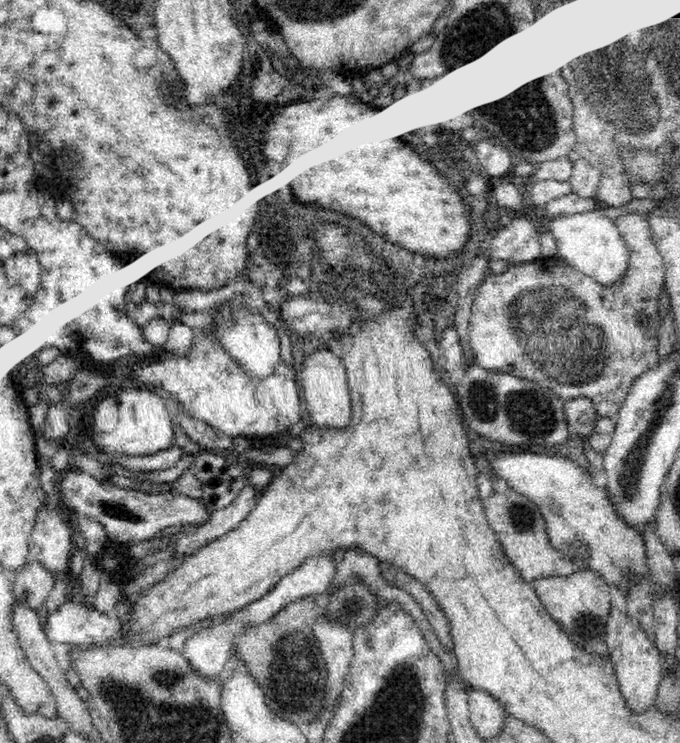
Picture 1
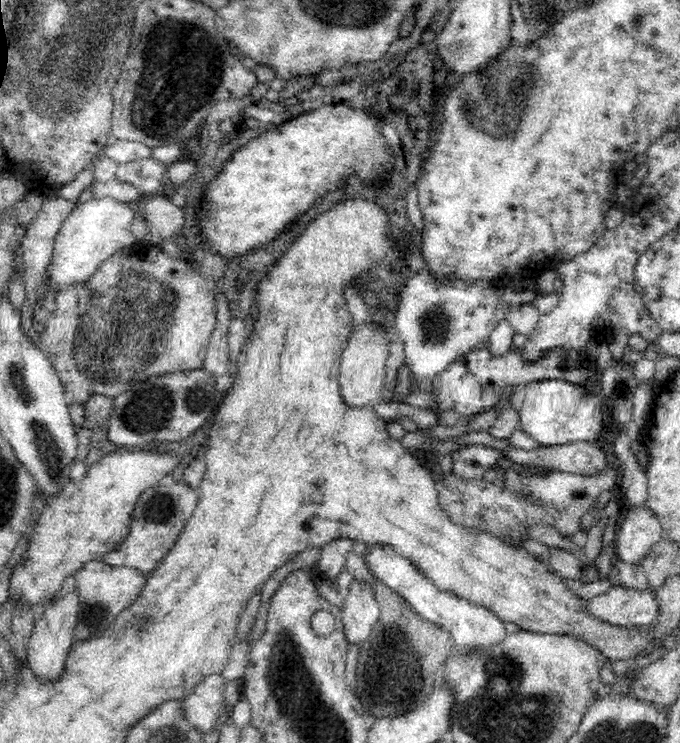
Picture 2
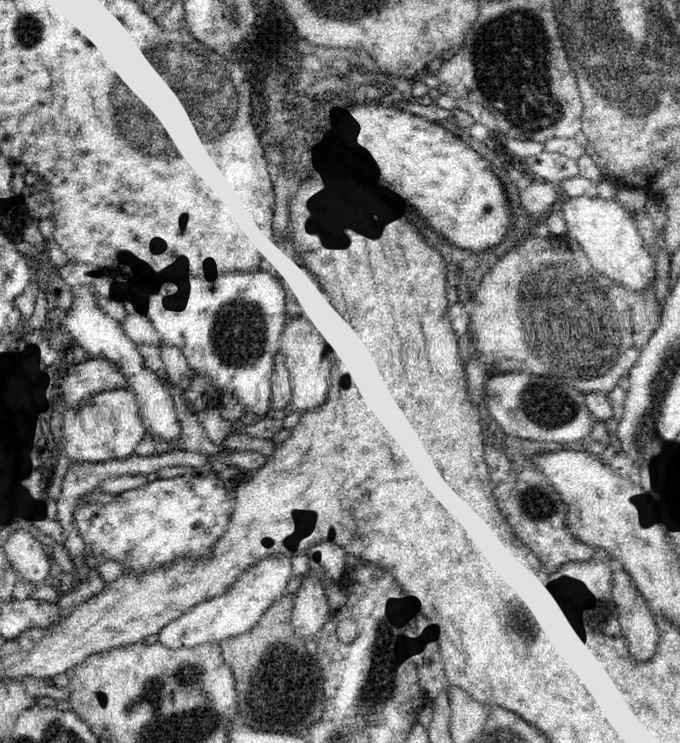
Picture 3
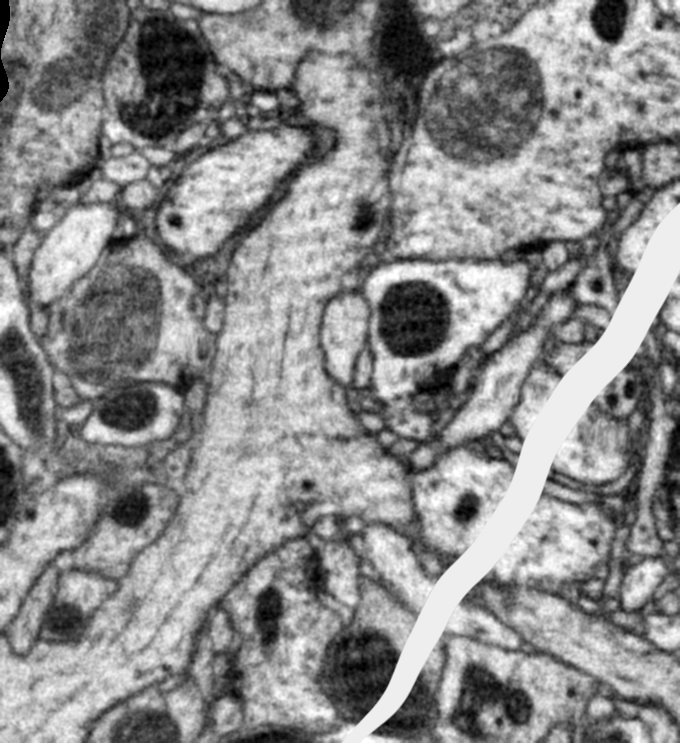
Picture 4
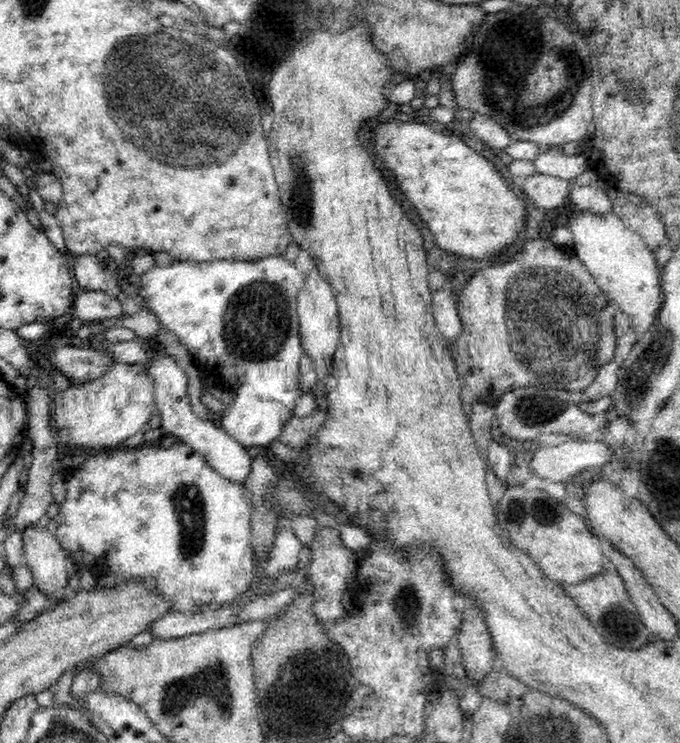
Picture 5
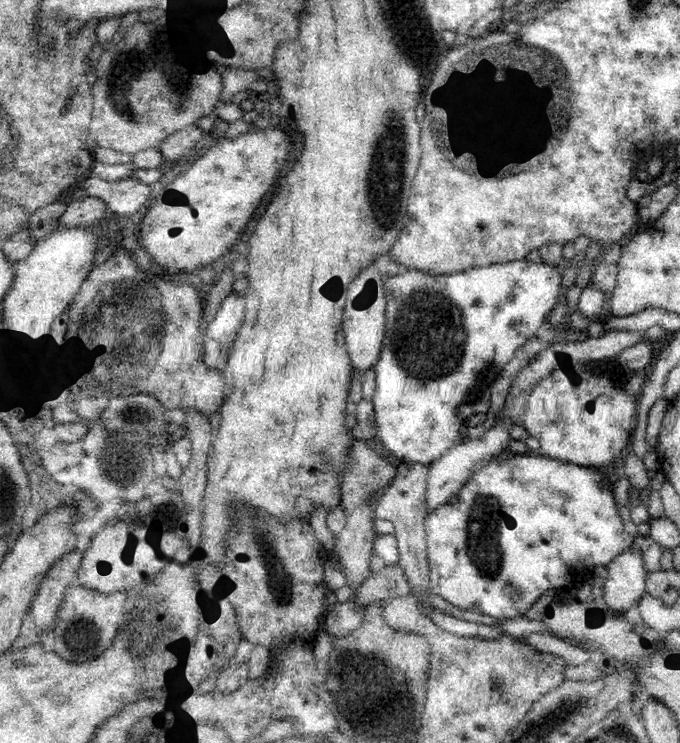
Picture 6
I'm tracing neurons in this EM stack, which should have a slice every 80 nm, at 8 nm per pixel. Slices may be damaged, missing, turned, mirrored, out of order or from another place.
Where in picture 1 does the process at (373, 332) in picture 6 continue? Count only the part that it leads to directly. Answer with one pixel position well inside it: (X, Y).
(328, 394)

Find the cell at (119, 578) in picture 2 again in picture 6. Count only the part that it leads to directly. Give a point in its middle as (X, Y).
(84, 628)

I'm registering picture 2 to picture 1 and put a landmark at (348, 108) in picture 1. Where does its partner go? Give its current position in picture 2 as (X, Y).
(326, 117)

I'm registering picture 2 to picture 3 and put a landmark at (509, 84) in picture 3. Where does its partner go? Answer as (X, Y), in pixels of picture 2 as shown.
(179, 91)

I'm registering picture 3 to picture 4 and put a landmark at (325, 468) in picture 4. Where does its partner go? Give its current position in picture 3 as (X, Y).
(330, 488)

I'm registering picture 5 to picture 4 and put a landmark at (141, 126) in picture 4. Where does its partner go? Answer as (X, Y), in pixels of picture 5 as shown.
(539, 120)

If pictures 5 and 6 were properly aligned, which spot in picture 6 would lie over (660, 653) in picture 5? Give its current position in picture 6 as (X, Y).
(48, 657)

